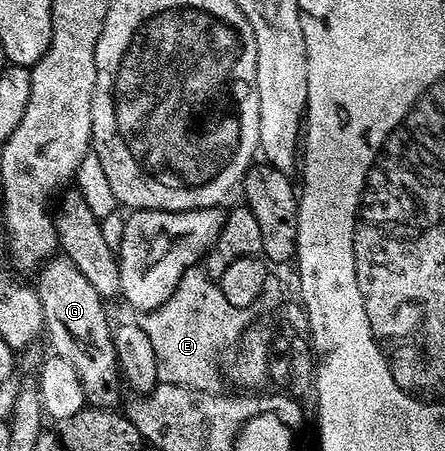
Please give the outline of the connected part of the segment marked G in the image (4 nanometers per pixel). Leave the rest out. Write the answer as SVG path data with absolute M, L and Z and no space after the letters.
M66 258L49 259L39 268L39 275L40 280L35 280L34 286L40 295L44 314L43 330L46 335L48 331L51 350L74 365L82 381L87 406L115 408L120 395L112 387L121 386L122 374L112 340L114 327L111 322L108 324L108 313L104 309L105 300L100 298L98 289L94 289L94 285L82 277L78 265Z

